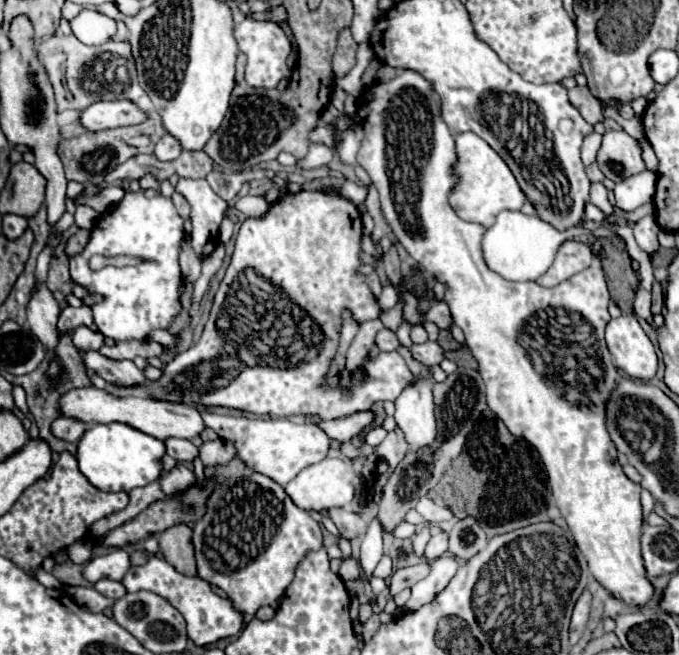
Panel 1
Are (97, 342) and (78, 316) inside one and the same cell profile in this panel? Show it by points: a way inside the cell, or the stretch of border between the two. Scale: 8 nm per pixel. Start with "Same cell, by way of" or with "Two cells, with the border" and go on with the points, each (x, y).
Two cells, with the border (76, 329), (81, 325), (86, 325), (87, 327), (96, 330)

